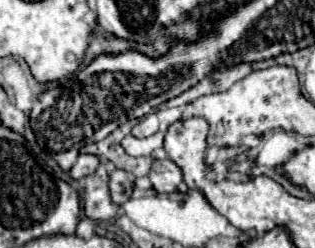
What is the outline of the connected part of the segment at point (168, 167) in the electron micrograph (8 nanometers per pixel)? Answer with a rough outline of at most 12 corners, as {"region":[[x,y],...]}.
{"region":[[155,159],[149,179],[157,193],[173,193],[183,175],[171,159]]}

